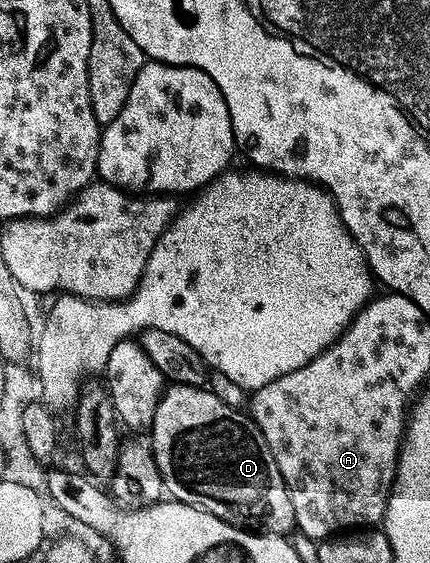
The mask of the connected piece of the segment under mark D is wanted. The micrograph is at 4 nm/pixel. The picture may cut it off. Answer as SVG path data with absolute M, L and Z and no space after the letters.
M174 384L163 393L156 408L152 427L152 445L156 464L163 474L169 497L175 502L183 502L197 510L208 512L226 522L242 524L245 518L259 518L267 531L279 536L295 533L296 508L292 508L292 496L280 476L276 456L268 448L258 425L245 413L233 410L224 400L220 400L209 388Z

